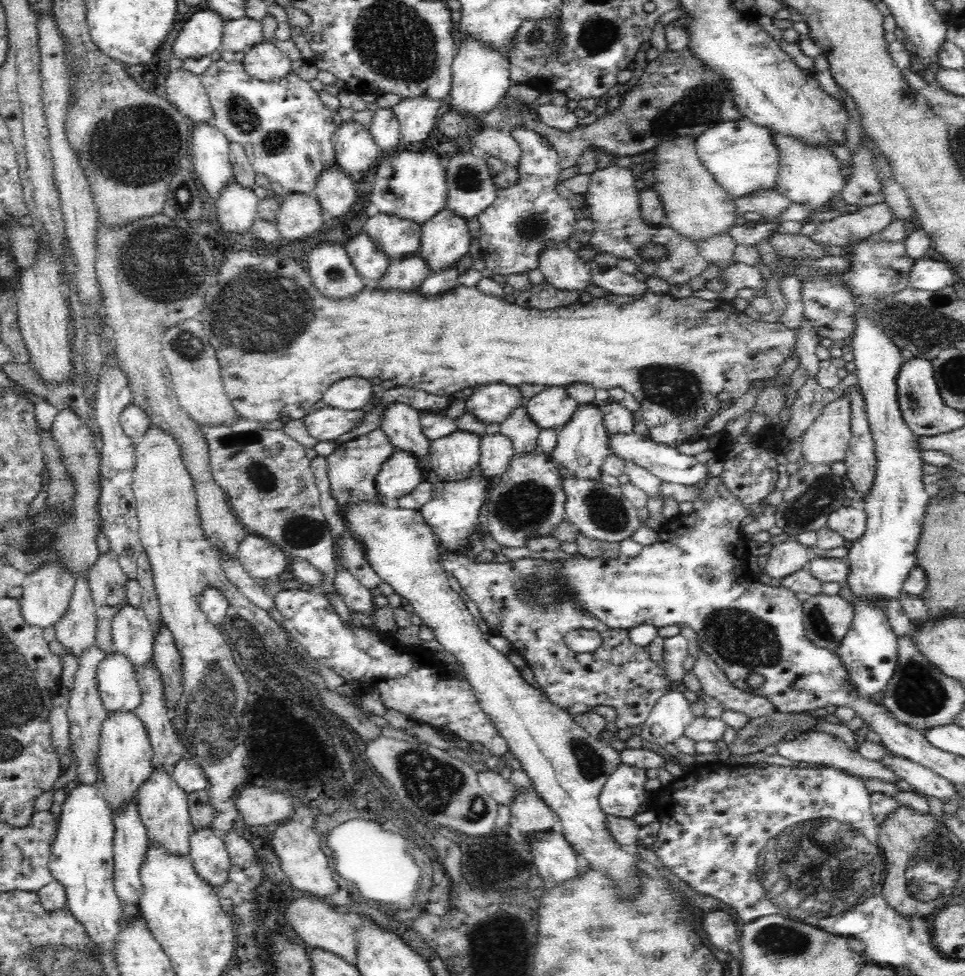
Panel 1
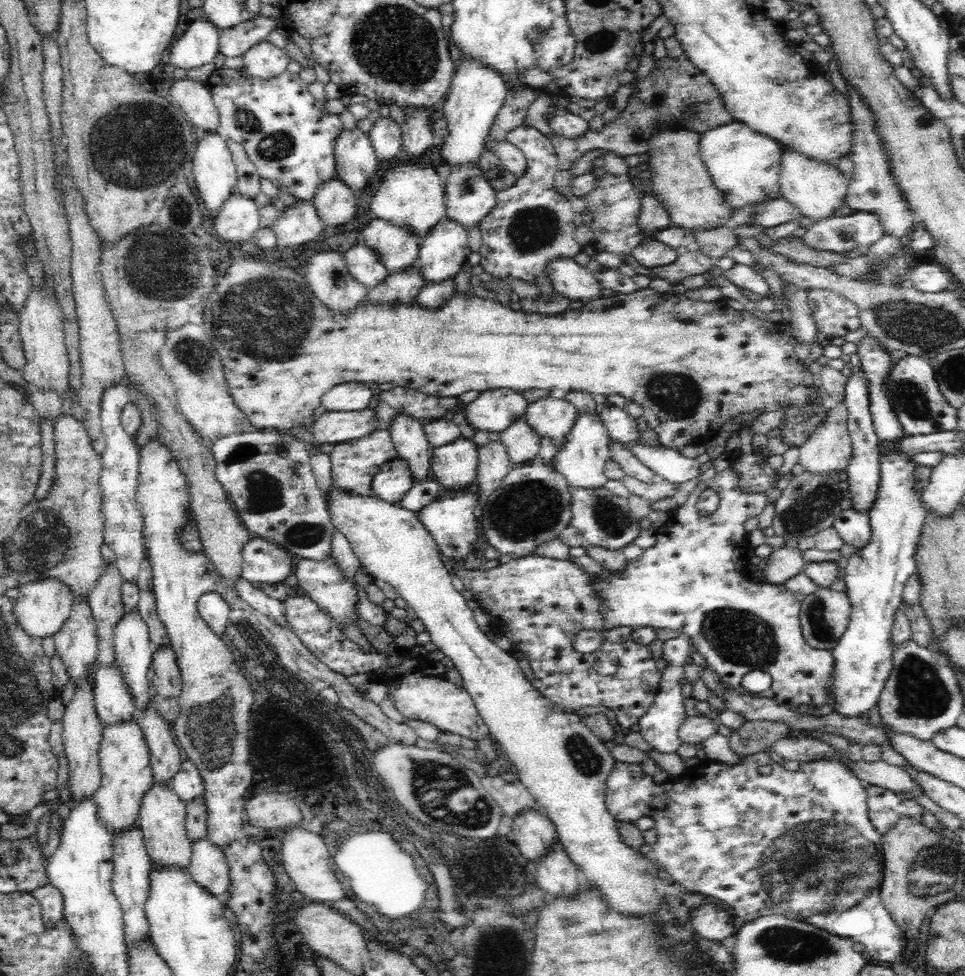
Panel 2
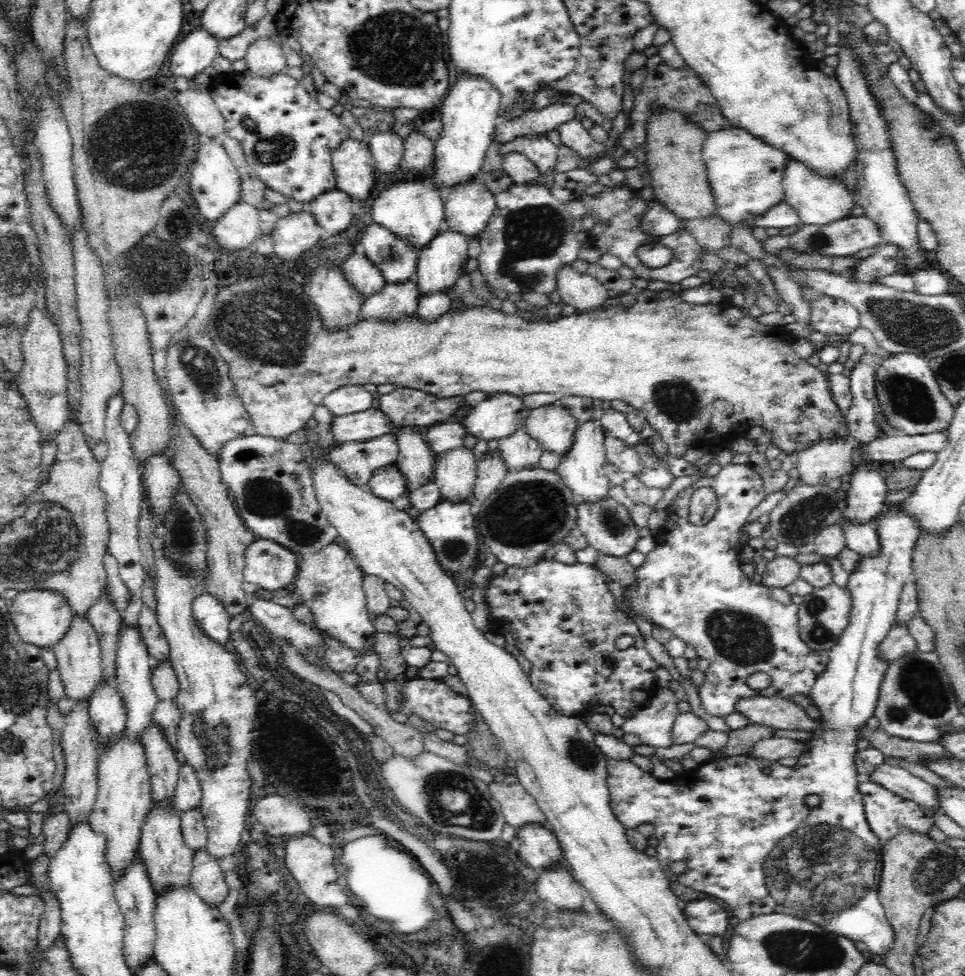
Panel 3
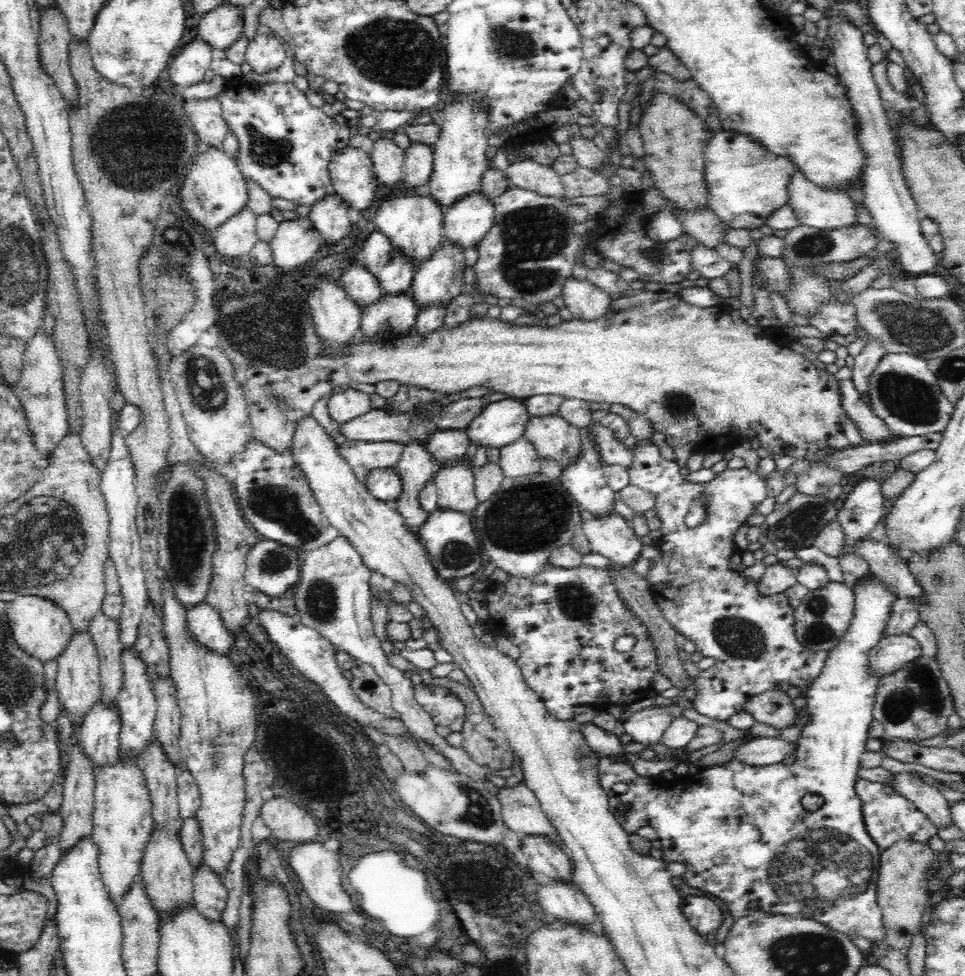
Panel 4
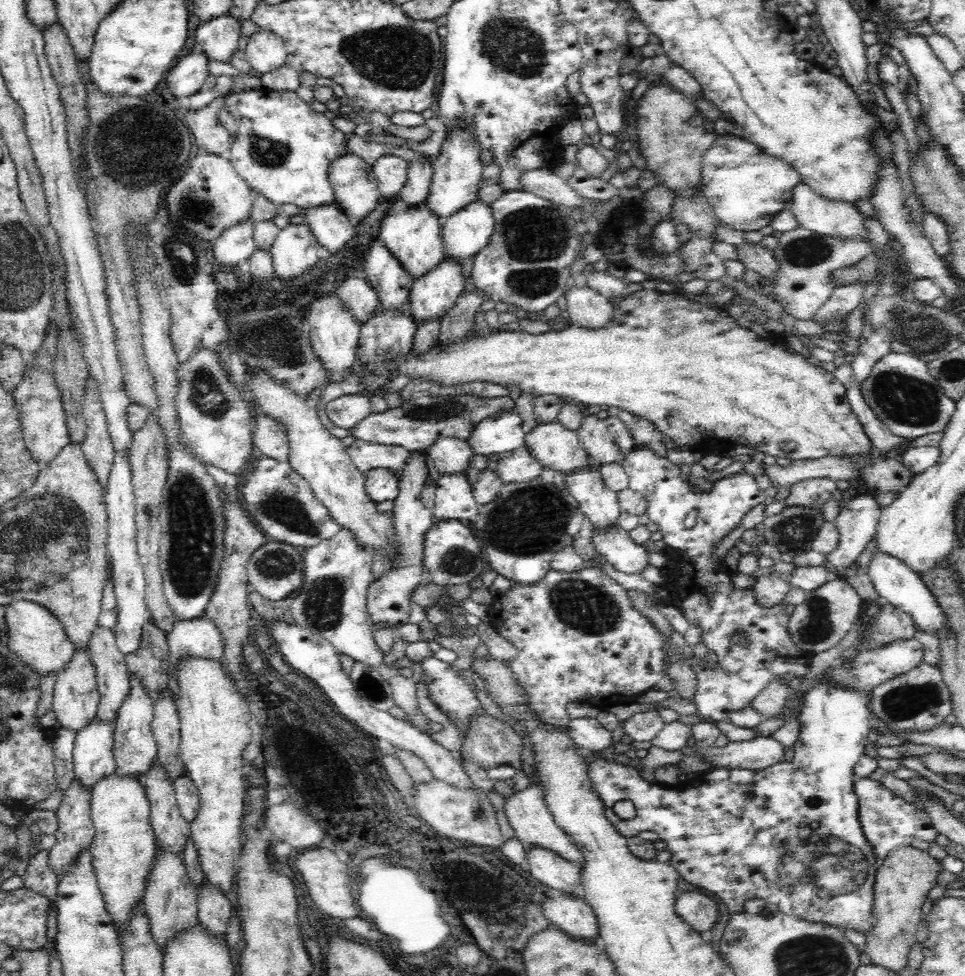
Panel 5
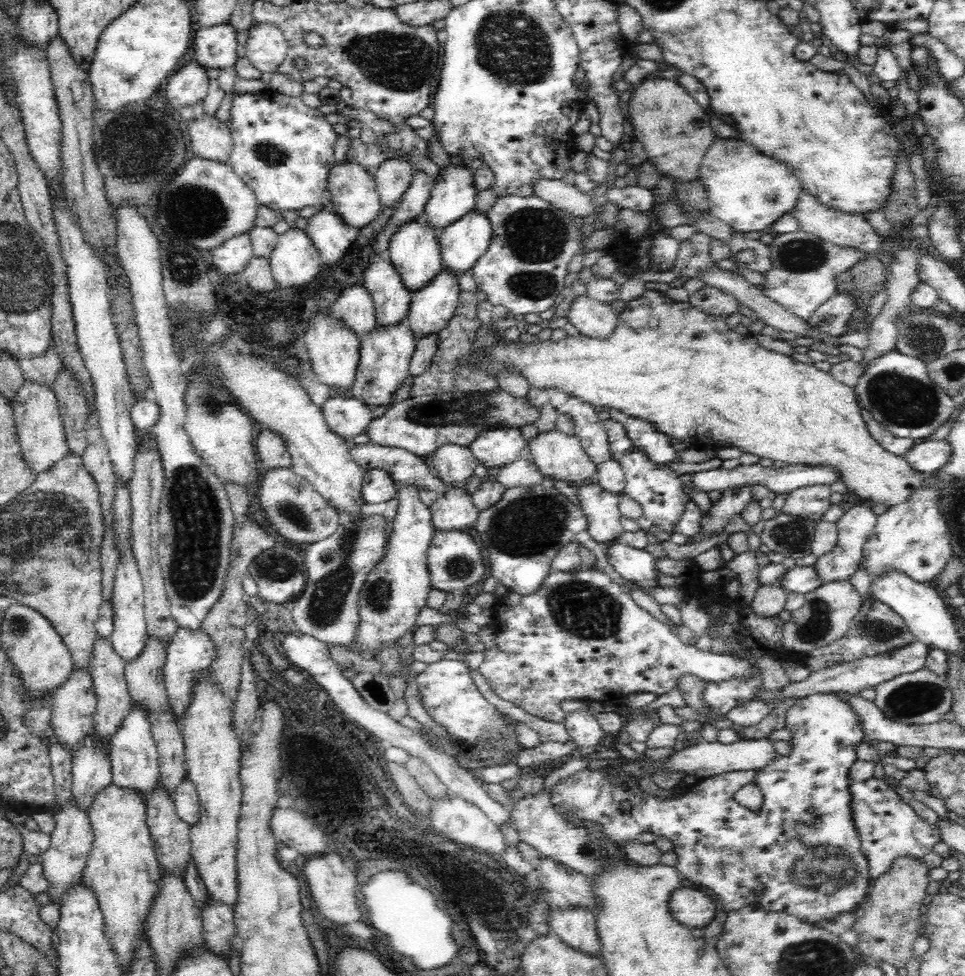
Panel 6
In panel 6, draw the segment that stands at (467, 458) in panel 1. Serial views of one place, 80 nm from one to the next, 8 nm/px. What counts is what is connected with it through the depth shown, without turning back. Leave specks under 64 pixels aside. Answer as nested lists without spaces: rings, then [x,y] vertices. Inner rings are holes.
[[[449,487],[444,493],[437,493],[436,500],[429,507],[432,512],[434,532],[447,530],[468,530],[479,518],[472,497],[464,487]]]

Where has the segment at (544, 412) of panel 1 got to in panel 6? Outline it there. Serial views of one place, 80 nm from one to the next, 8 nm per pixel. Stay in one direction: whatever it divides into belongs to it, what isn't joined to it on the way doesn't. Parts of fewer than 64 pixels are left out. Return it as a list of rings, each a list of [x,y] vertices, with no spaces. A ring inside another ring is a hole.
[[[556,427],[548,432],[538,433],[528,442],[527,447],[529,448],[530,458],[536,463],[542,476],[551,476],[556,480],[568,480],[568,482],[571,482],[570,487],[579,488],[580,485],[587,485],[598,472],[597,464],[584,450],[580,439],[575,434],[564,434]]]

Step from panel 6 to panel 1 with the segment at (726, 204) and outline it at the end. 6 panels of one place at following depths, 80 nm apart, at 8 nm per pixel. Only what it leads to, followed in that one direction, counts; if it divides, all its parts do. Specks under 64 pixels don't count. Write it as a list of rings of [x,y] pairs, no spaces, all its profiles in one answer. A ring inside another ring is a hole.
[[[742,116],[736,121],[713,124],[694,139],[699,159],[732,200],[775,188],[780,168],[779,147],[775,145],[773,133],[760,125]]]

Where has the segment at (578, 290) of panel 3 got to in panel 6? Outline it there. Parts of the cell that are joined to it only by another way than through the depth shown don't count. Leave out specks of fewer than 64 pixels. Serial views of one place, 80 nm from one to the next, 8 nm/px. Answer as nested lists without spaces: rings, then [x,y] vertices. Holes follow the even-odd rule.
[[[585,293],[570,304],[567,318],[584,336],[607,339],[615,329],[618,315],[611,306],[591,300]]]

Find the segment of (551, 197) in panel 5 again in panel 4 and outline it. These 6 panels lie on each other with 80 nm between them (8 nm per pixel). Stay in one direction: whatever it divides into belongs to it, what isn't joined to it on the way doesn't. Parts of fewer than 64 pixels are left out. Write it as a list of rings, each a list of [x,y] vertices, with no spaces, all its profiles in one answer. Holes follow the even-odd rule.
[[[532,159],[514,161],[505,169],[509,182],[514,187],[534,191],[542,196],[566,200],[561,174],[553,167],[542,166]]]

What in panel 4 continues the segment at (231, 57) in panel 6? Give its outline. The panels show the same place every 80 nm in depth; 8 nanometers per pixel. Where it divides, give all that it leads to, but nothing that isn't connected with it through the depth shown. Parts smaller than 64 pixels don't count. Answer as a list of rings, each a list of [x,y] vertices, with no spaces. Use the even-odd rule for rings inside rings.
[[[226,1],[202,17],[198,26],[197,36],[200,37],[200,40],[206,41],[212,50],[216,48],[216,50],[224,52],[233,42],[236,42],[240,38],[240,35],[243,35],[243,16],[244,9],[242,7]]]

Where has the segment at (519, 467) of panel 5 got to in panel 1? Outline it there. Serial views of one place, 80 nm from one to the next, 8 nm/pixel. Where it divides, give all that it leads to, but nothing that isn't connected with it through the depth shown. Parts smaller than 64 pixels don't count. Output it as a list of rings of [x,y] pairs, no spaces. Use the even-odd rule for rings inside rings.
[[[522,404],[520,408],[514,409],[510,416],[500,424],[499,432],[512,439],[514,454],[519,455],[536,448],[540,428],[537,428],[536,423],[528,416],[526,405]]]

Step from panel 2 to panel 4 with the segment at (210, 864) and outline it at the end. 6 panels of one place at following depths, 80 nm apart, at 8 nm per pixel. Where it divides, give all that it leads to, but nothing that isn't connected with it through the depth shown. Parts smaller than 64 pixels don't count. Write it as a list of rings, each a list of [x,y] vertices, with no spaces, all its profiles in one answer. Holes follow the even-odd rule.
[[[203,862],[193,870],[193,902],[204,919],[215,921],[222,919],[226,906],[228,890]]]

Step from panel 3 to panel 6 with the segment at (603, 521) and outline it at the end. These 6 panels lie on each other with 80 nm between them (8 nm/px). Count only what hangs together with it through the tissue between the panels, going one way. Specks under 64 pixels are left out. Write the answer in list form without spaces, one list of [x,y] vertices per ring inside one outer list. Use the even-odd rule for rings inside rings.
[[[619,540],[614,545],[608,545],[606,554],[609,563],[618,574],[622,575],[628,582],[647,588],[659,586],[656,560],[645,548],[640,550],[625,545]]]

